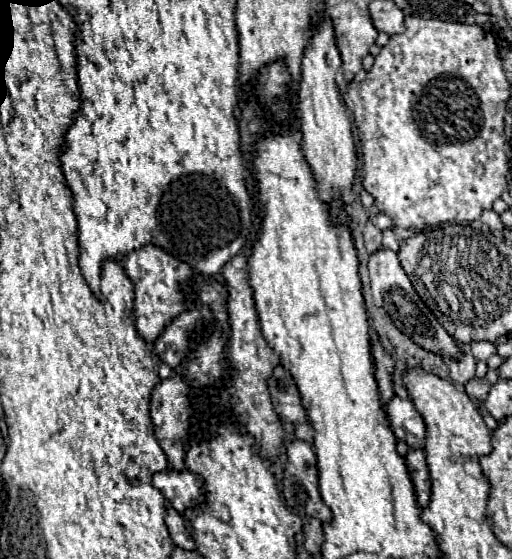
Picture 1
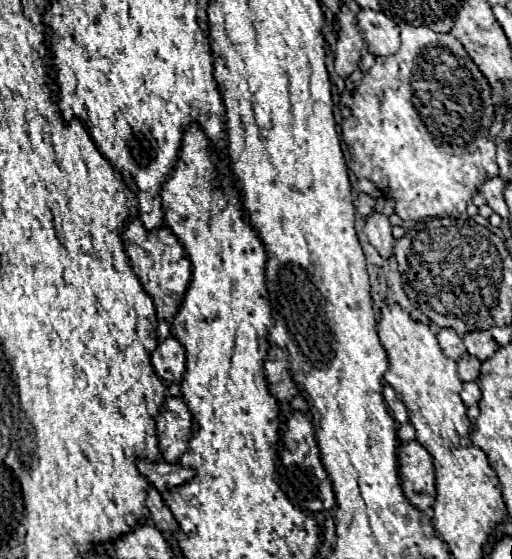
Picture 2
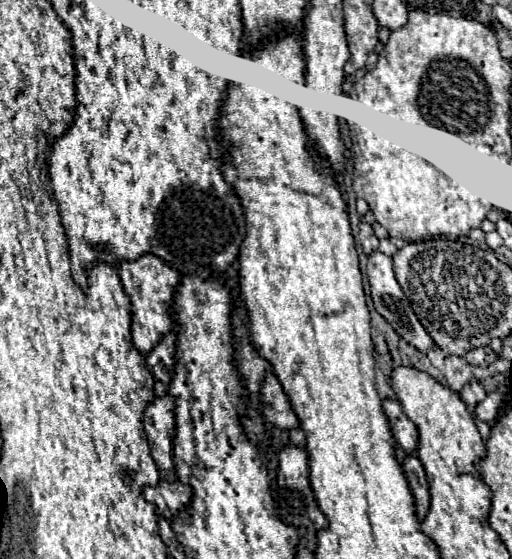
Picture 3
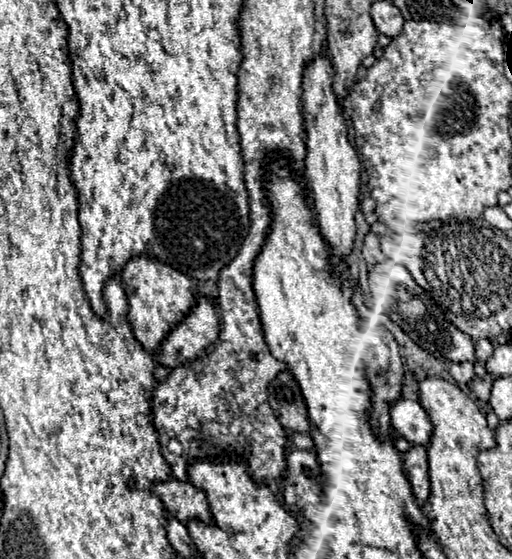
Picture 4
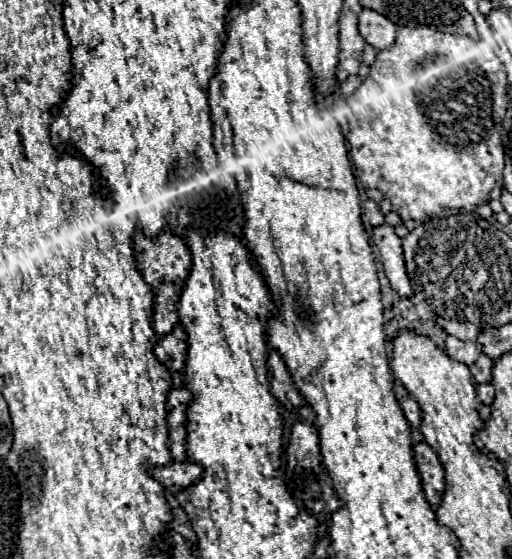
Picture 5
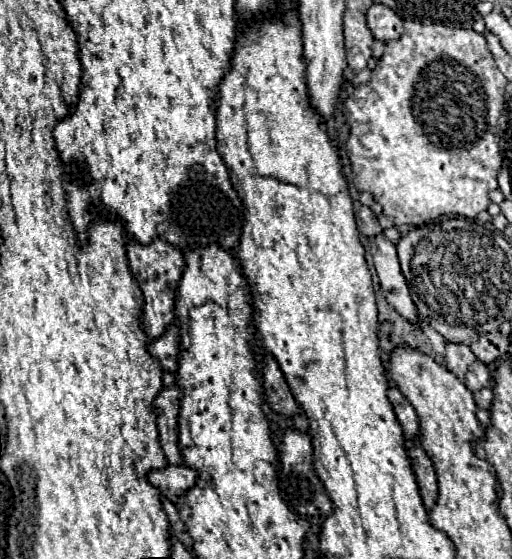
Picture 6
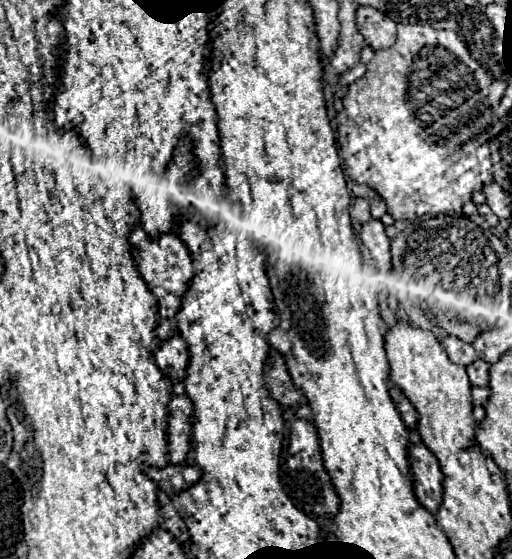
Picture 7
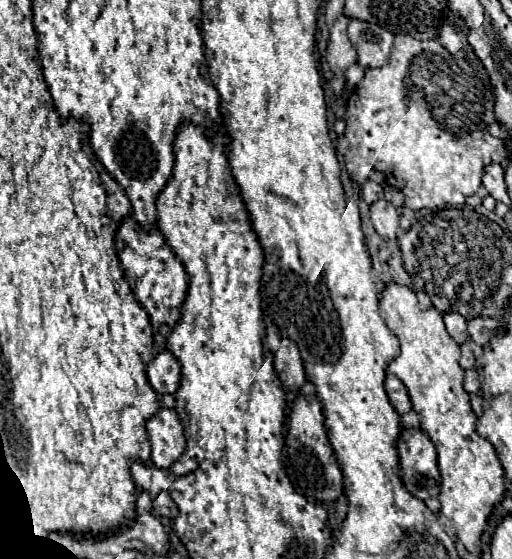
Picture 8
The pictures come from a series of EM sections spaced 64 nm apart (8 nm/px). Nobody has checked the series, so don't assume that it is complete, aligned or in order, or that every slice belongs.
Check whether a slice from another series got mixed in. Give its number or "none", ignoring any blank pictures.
none

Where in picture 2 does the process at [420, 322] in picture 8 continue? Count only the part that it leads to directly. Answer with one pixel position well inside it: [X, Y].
[469, 502]

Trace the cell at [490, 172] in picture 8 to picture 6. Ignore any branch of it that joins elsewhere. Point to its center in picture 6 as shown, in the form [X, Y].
[510, 210]

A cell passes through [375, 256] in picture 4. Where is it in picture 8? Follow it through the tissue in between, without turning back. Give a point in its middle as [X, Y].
[372, 192]

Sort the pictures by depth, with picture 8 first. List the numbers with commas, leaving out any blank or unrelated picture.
8, 2, 7, 5, 6, 3, 1, 4

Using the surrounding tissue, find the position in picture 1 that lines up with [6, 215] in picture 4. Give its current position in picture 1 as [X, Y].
[7, 210]

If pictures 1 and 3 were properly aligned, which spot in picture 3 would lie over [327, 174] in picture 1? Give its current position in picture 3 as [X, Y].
[325, 179]

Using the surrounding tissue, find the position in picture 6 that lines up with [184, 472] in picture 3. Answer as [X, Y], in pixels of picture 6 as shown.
[191, 458]

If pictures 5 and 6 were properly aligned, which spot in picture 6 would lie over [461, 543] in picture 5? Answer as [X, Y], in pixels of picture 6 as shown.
[455, 546]

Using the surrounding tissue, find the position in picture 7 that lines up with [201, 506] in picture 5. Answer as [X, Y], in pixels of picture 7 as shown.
[200, 510]

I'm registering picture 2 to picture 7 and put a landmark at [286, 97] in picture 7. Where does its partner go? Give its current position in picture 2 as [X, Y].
[291, 98]

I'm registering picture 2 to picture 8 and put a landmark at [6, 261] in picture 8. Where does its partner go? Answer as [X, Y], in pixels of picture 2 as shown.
[12, 252]

